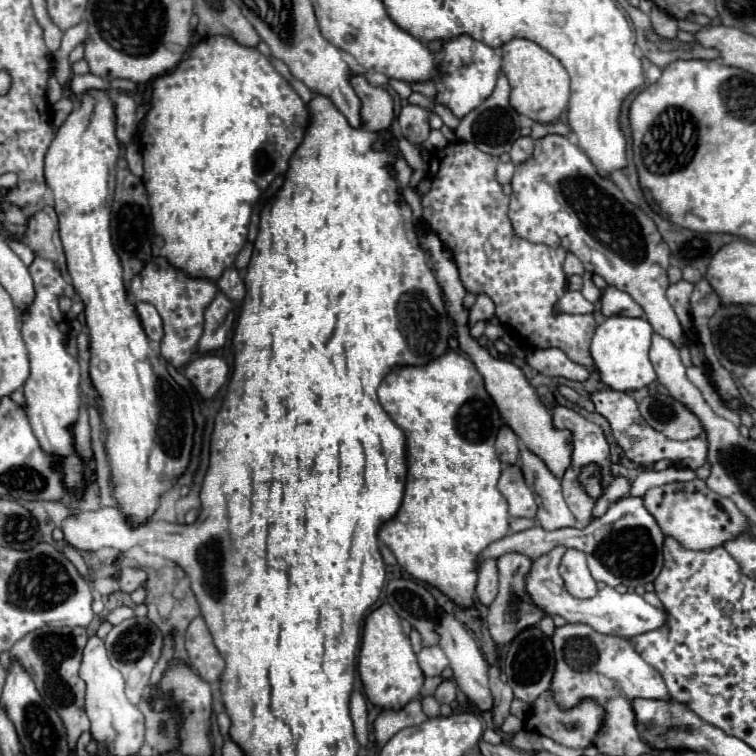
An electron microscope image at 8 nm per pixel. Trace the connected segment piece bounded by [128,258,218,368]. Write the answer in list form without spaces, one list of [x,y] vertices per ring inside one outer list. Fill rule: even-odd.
[[[152,258],[144,266],[144,270],[132,278],[128,292],[134,296],[136,302],[148,302],[158,310],[162,318],[162,326],[164,326],[164,336],[160,342],[160,356],[168,360],[174,368],[186,366],[186,362],[190,362],[196,350],[196,344],[202,336],[204,310],[218,292],[216,284],[208,278],[188,276],[186,272],[174,268],[166,258]],[[200,290],[202,290],[202,296],[200,296]]]

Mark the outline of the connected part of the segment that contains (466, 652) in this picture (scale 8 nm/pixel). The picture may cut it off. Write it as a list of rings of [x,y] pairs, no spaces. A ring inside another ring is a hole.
[[[438,608],[438,614],[442,614],[442,618],[438,618],[438,636],[440,636],[440,646],[444,650],[444,654],[450,660],[450,666],[454,670],[454,680],[458,684],[458,688],[480,708],[480,710],[490,710],[492,708],[492,694],[488,690],[488,662],[482,658],[480,648],[476,646],[474,638],[470,636],[470,632],[466,630],[466,626],[462,622],[458,622],[452,614],[446,614],[442,608]]]

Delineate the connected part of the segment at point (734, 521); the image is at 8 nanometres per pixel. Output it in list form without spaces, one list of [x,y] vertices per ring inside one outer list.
[[[694,478],[690,482],[672,482],[664,486],[650,488],[644,496],[644,506],[654,514],[664,536],[672,536],[688,550],[710,550],[722,546],[726,540],[736,538],[746,532],[748,520],[746,516],[730,502],[730,498],[722,498],[708,490],[706,482]]]

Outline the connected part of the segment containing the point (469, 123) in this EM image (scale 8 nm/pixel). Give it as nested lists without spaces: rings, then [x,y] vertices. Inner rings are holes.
[[[498,76],[496,88],[494,92],[478,106],[474,108],[470,114],[466,114],[460,120],[460,126],[456,128],[456,136],[458,140],[466,140],[476,144],[482,152],[500,156],[504,152],[510,150],[510,146],[520,138],[520,120],[518,120],[518,112],[510,106],[510,86],[508,86],[508,78],[506,76]]]

